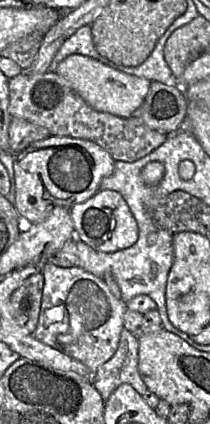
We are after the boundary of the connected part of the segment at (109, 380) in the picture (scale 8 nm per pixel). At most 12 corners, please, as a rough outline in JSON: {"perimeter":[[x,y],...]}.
{"perimeter":[[123,328],[115,354],[91,377],[105,402],[121,384],[141,396],[137,334]]}

